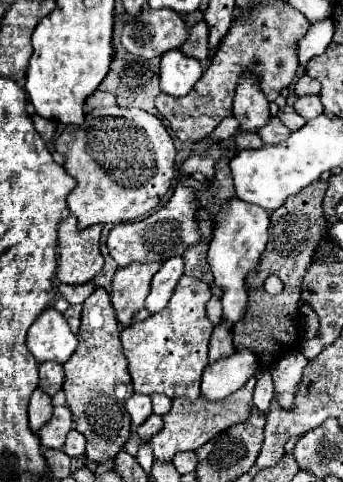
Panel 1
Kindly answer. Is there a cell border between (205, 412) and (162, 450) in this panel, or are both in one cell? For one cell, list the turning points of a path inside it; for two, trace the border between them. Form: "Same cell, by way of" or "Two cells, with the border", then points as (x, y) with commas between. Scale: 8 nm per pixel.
Same cell, by way of (187, 436)

